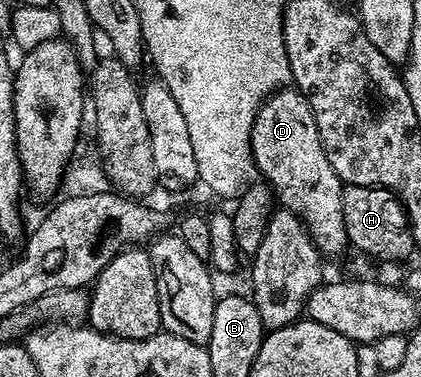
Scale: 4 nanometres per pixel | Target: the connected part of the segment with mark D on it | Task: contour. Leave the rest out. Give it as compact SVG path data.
M279 89L268 95L260 105L252 125L250 138L250 156L258 167L258 174L272 188L277 202L285 210L297 215L298 220L306 226L312 237L318 254L323 257L338 255L347 250L350 238L344 229L344 209L342 208L342 188L340 177L336 177L336 169L328 162L328 153L324 153L324 145L320 141L320 129L316 129L316 117L312 117L312 105L296 89Z

